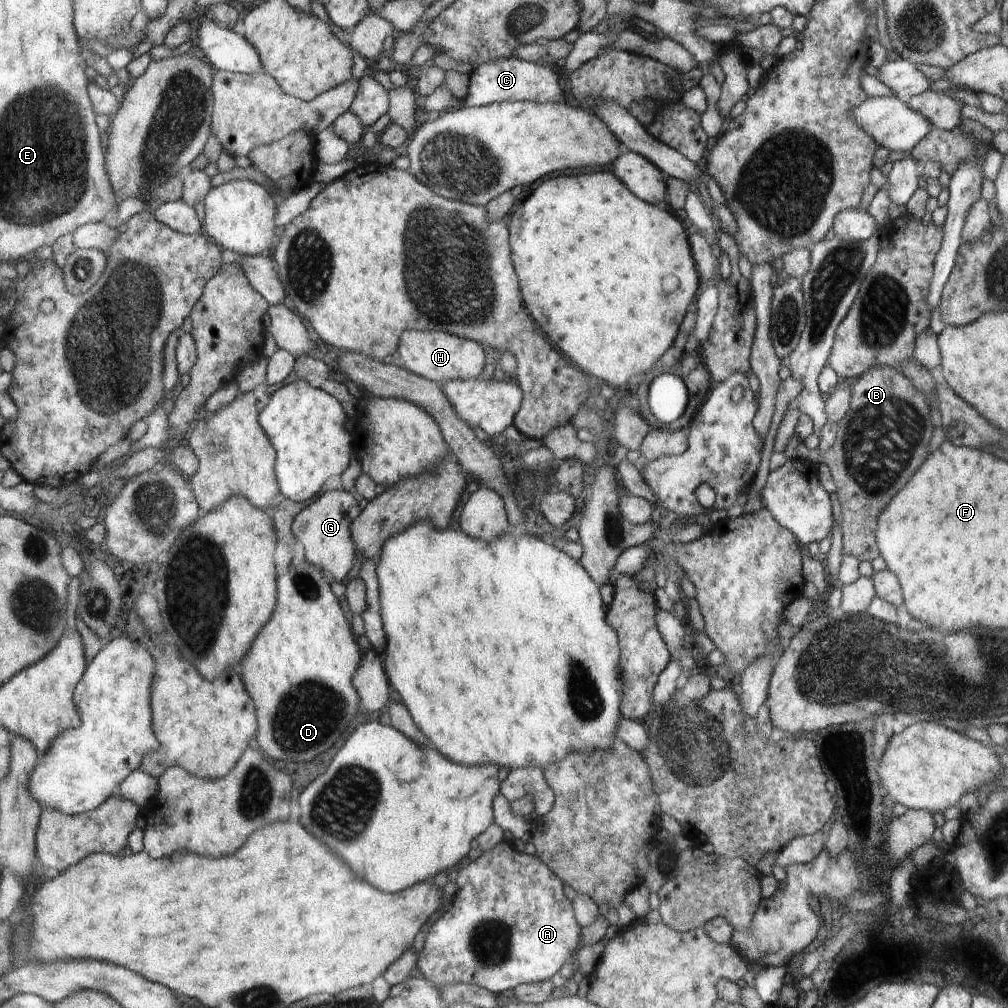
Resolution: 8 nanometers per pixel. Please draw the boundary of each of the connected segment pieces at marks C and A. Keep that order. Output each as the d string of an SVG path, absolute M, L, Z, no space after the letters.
M515 56L512 58L498 58L494 62L482 64L469 72L470 84L466 97L462 99L462 105L484 107L500 102L527 101L534 104L560 103L564 100L563 92L558 83L553 68L542 62L526 62Z
M505 841L470 861L458 870L458 890L448 910L436 915L428 926L424 949L416 958L416 966L424 979L440 988L465 983L501 996L502 992L524 983L541 983L552 978L580 946L580 922L574 920L576 914L572 912L560 878L540 857L518 852Z

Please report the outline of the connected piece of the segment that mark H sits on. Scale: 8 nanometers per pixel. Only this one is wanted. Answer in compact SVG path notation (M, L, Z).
M410 330L401 336L401 347L398 348L401 367L417 376L425 377L439 385L448 380L460 378L480 379L480 372L484 370L484 350L477 342L470 342L468 338L444 334L444 332L416 332Z

